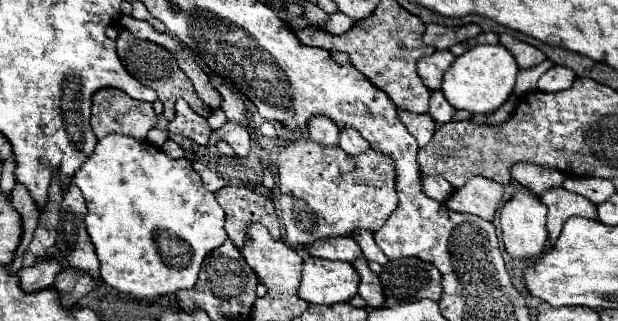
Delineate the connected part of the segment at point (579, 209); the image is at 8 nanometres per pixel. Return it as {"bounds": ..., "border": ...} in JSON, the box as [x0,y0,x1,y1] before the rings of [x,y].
{"bounds":[541,187,597,245],"border":[[[557,187],[555,191],[547,191],[547,195],[543,195],[541,199],[549,209],[549,213],[547,213],[547,231],[549,231],[549,243],[551,245],[557,241],[563,223],[571,215],[597,219],[597,207],[589,199],[583,199],[581,195],[575,195],[567,189],[563,189],[563,187]]]}

